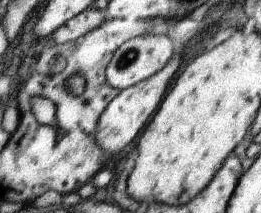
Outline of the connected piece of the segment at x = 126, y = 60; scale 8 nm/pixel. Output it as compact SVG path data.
M167 34L140 35L127 40L108 61L105 81L112 89L124 91L164 69L174 55L172 51L172 39Z

